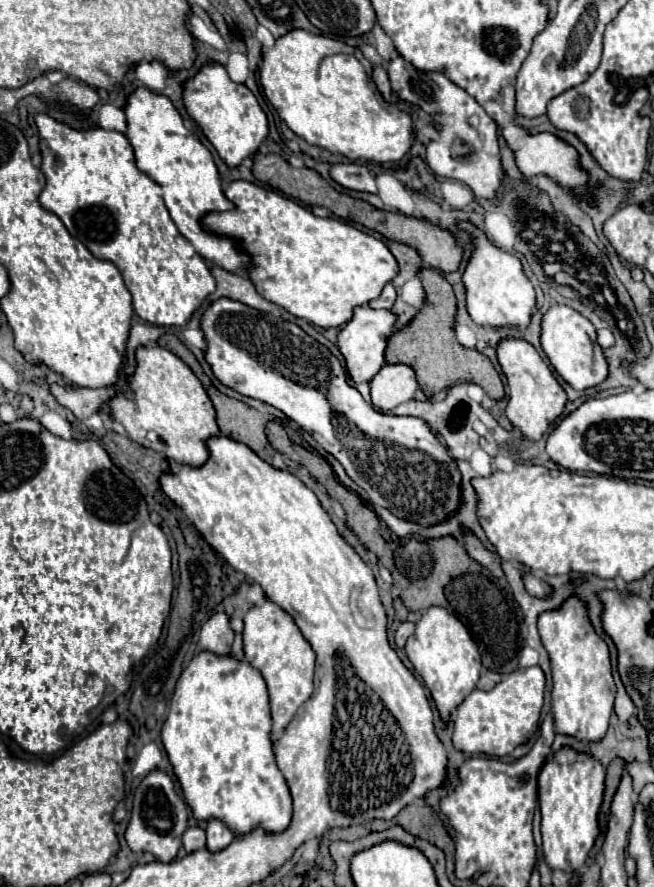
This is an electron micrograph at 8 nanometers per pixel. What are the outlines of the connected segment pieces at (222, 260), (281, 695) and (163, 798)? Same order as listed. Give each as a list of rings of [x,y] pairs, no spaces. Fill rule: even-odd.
[[[137,88],[129,96],[125,116],[127,116],[127,138],[135,150],[137,168],[163,188],[163,200],[177,230],[209,264],[215,264],[231,274],[245,274],[253,266],[253,256],[241,248],[239,240],[231,236],[213,234],[201,228],[201,218],[205,214],[235,208],[235,204],[229,202],[223,194],[221,178],[207,146],[203,146],[193,136],[193,132],[185,128],[181,114],[167,96],[155,94],[147,88]]]
[[[265,600],[261,606],[251,606],[243,618],[243,652],[247,662],[257,668],[269,690],[271,716],[273,716],[273,732],[281,732],[287,728],[297,708],[309,700],[313,694],[313,666],[315,652],[311,644],[303,638],[295,622],[287,612],[283,612],[273,600]]]
[[[153,770],[135,790],[133,814],[125,832],[125,840],[133,852],[151,852],[159,862],[171,862],[181,848],[181,836],[187,830],[187,818],[187,806],[173,790],[171,778],[161,770]]]

